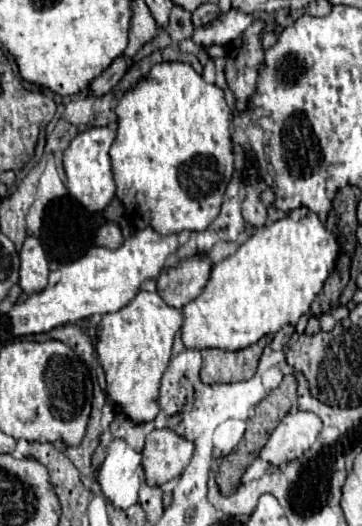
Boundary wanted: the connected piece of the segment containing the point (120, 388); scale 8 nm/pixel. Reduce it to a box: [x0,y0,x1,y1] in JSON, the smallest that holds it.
[96,291,182,421]

